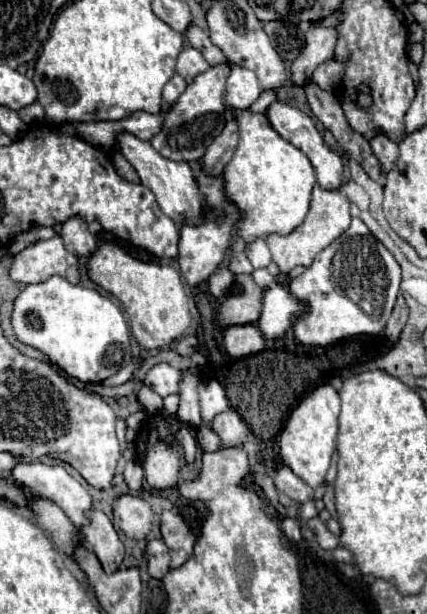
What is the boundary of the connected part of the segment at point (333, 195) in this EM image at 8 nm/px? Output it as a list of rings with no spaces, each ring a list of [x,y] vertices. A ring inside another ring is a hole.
[[[315,185],[313,187],[313,197],[311,197],[311,207],[309,207],[309,213],[307,213],[305,221],[293,233],[289,233],[285,237],[269,235],[267,245],[271,249],[273,261],[281,269],[281,273],[289,273],[297,265],[309,267],[313,263],[315,255],[319,251],[323,251],[327,245],[331,245],[343,231],[347,231],[349,225],[351,225],[351,213],[349,213],[347,197],[339,189],[327,191],[327,189],[321,189],[319,185]]]

